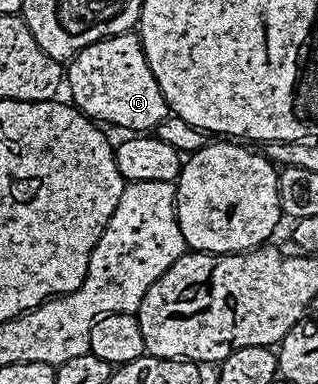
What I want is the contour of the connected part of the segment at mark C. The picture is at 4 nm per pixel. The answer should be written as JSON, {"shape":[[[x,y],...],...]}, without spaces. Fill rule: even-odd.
{"shape":[[[135,31],[118,33],[80,49],[74,57],[70,58],[66,66],[65,85],[67,89],[71,88],[70,100],[80,113],[99,123],[108,121],[109,124],[116,125],[119,129],[127,129],[123,131],[130,131],[135,135],[150,134],[169,116],[167,100],[145,59],[143,44],[138,32]]]}

